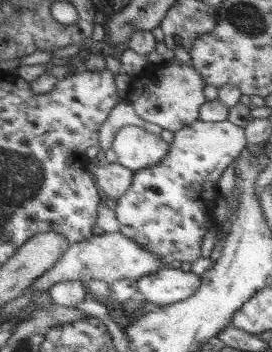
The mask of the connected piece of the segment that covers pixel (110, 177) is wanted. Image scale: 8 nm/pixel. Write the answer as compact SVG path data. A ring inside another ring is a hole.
M94 161L90 168L90 172L103 196L108 195L116 201L130 189L135 174L132 169L124 167L120 162L98 165Z

